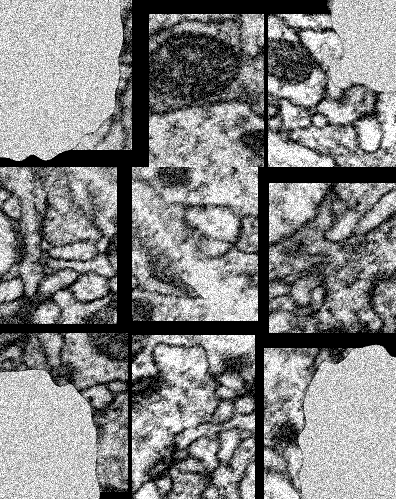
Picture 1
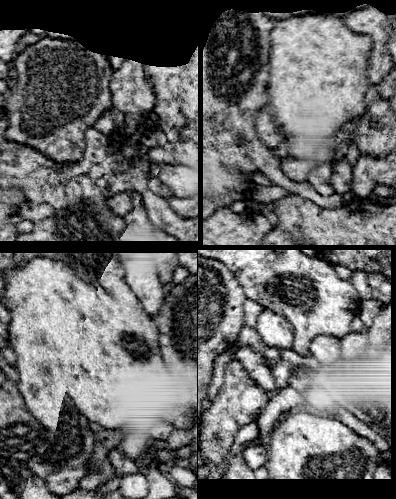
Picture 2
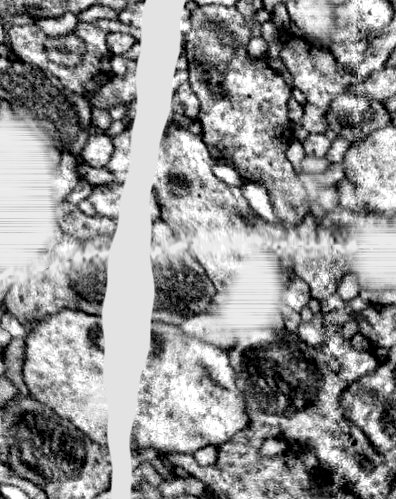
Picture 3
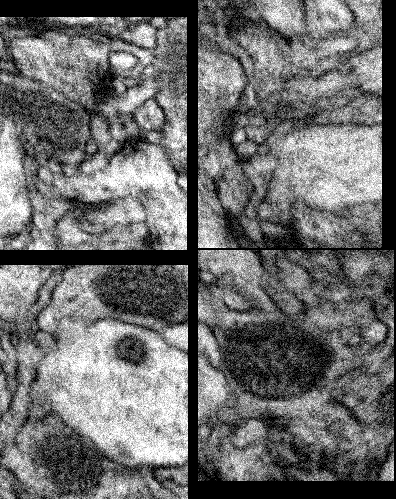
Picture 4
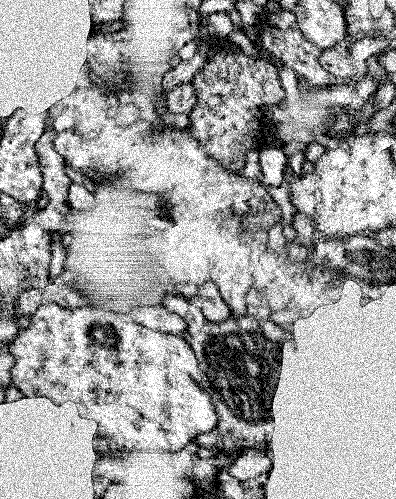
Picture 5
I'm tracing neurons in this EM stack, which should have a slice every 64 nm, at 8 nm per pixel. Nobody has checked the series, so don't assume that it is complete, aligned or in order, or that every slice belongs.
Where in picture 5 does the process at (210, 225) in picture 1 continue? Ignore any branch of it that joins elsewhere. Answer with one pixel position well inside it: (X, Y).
(160, 319)

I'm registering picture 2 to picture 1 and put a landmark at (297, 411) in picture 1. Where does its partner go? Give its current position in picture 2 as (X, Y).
(220, 141)

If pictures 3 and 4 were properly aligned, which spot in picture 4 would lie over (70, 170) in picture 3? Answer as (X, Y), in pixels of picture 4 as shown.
(63, 189)

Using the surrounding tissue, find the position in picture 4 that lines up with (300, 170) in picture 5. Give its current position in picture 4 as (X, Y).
(243, 156)

